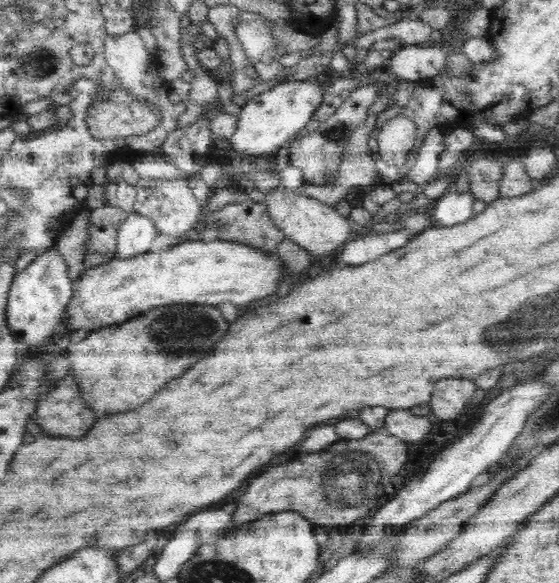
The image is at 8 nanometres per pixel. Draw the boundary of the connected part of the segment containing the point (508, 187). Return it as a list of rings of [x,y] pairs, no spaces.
[[[515,158],[505,166],[505,173],[499,180],[499,193],[503,198],[519,197],[523,193],[533,191],[537,183],[537,180],[529,177],[525,172],[522,158]]]

